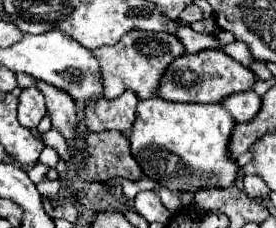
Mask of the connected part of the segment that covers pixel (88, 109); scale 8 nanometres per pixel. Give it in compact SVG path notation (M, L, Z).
M125 91L119 99L105 99L99 97L95 101L85 103L85 117L83 123L89 131L107 131L115 129L123 135L129 135L131 125L135 121L135 107L137 95L133 91Z

